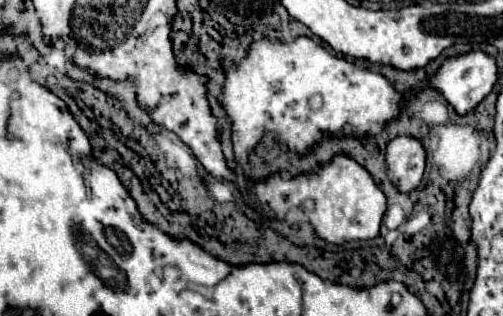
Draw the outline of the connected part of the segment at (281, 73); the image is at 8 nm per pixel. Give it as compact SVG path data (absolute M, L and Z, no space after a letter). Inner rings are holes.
M300 36L294 42L260 38L248 46L248 56L224 70L222 106L232 124L234 156L240 164L250 162L250 154L264 132L274 132L290 152L304 156L316 140L324 136L342 138L356 132L374 136L374 126L384 128L386 122L400 116L402 94L390 86L390 80L380 72L370 72L344 58L332 56L312 38ZM322 94L324 108L314 112L308 108L308 98Z

